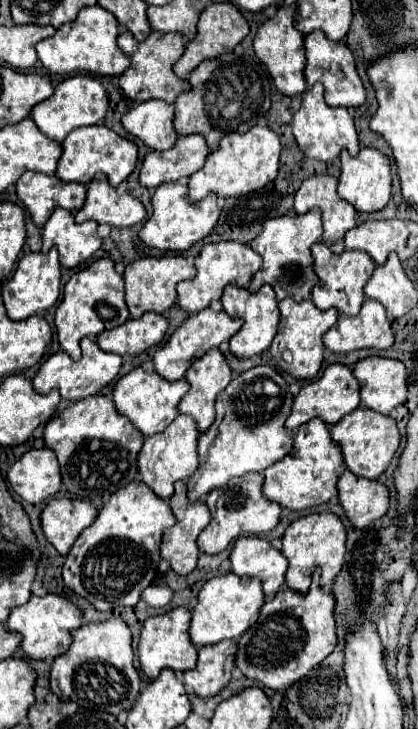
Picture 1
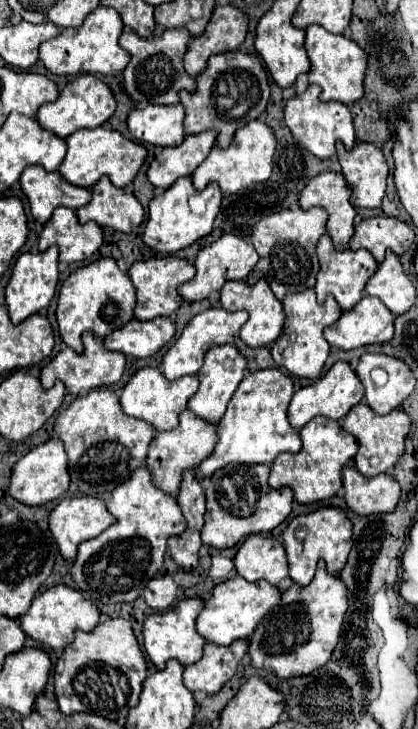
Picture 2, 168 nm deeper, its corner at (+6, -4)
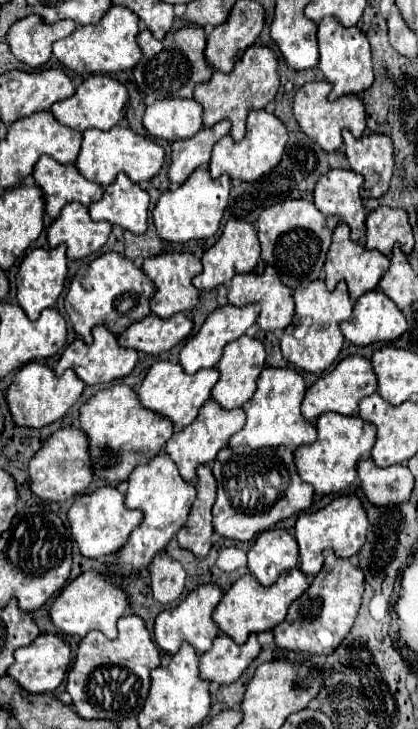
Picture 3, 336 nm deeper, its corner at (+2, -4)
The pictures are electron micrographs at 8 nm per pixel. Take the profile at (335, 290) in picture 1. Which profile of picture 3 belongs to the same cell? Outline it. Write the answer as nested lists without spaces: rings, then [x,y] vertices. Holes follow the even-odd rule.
[[[341,222],[335,232],[333,232],[333,242],[327,254],[327,262],[325,262],[325,282],[327,286],[333,290],[337,286],[337,282],[345,280],[349,286],[349,294],[353,300],[357,300],[359,296],[363,296],[365,292],[373,290],[377,286],[377,282],[381,280],[381,276],[385,274],[385,270],[389,270],[389,258],[381,252],[369,252],[363,244],[353,242],[349,238],[349,226],[345,222]]]

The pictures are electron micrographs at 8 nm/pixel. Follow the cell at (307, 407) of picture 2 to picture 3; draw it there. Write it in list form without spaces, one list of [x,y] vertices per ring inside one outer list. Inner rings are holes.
[[[347,356],[343,358],[329,374],[319,378],[305,394],[301,404],[301,412],[307,420],[317,420],[325,412],[337,412],[343,416],[353,416],[357,412],[359,400],[371,396],[377,390],[377,376],[373,372],[373,364],[363,356]]]

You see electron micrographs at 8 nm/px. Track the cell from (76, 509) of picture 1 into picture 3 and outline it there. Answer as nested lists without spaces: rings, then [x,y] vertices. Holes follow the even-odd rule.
[[[103,486],[75,500],[75,504],[69,510],[69,522],[81,554],[87,558],[101,558],[101,556],[111,556],[125,546],[131,532],[143,522],[143,512],[129,510],[125,506],[125,496],[115,486]]]

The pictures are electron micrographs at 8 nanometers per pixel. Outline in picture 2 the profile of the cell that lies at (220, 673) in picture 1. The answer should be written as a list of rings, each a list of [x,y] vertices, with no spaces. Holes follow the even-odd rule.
[[[235,640],[229,646],[205,644],[203,658],[193,666],[187,666],[183,672],[183,684],[195,692],[217,694],[227,680],[237,672],[237,662],[245,656],[245,640]]]

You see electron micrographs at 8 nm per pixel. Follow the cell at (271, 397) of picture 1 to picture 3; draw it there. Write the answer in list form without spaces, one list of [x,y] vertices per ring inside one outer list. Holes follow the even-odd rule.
[[[263,368],[261,378],[257,382],[255,396],[243,406],[247,414],[247,422],[243,430],[231,436],[229,446],[251,446],[251,448],[265,448],[265,446],[289,446],[297,448],[303,444],[311,444],[317,438],[317,428],[313,422],[305,420],[301,414],[301,402],[305,398],[305,380],[295,368]]]

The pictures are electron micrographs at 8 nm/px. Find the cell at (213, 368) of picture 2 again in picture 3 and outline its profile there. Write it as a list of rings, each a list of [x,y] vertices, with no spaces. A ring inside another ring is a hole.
[[[245,336],[245,338],[239,338],[237,342],[231,342],[229,346],[225,346],[225,354],[221,356],[221,362],[217,364],[221,378],[213,386],[211,398],[217,400],[225,410],[241,408],[245,402],[249,402],[257,390],[257,380],[259,380],[259,374],[265,366],[265,356],[267,356],[265,346],[257,338]]]

